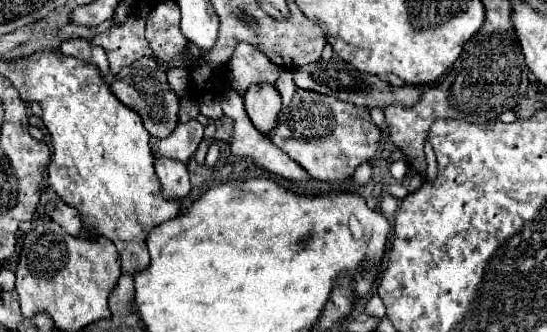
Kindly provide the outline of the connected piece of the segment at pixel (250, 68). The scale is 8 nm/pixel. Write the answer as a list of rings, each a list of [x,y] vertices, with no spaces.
[[[239,42],[229,61],[229,75],[231,75],[231,87],[239,95],[247,93],[251,85],[269,83],[275,85],[279,79],[279,67],[271,63],[255,45]]]

